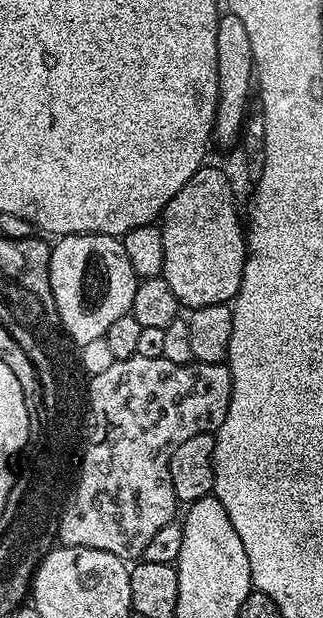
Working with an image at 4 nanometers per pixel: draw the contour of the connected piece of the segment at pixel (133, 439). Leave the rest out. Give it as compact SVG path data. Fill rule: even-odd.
M156 357L115 359L103 372L93 375L94 412L97 412L98 428L93 442L82 455L82 470L78 472L78 485L74 497L66 504L62 519L58 522L57 542L63 547L104 549L124 561L134 561L142 556L148 541L164 525L175 522L180 504L172 489L170 462L174 451L188 437L217 432L228 413L228 401L232 397L232 377L226 363L187 364Z

